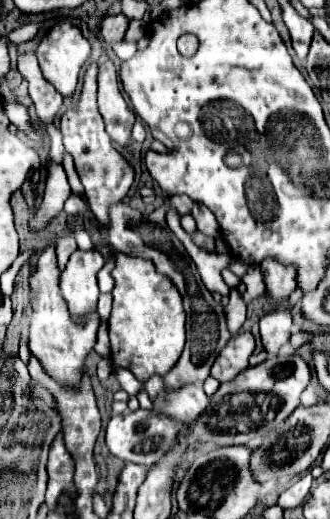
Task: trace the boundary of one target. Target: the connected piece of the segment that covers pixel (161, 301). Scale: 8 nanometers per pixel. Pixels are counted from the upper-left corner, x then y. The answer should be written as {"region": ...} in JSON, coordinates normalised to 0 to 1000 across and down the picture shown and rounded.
{"region":[[[348,487],[342,518],[342,599],[330,611],[336,703],[342,711],[397,715],[427,738],[452,726],[494,726],[555,676],[564,659],[564,603],[542,561],[500,530],[476,526],[470,511],[427,495]]]}

